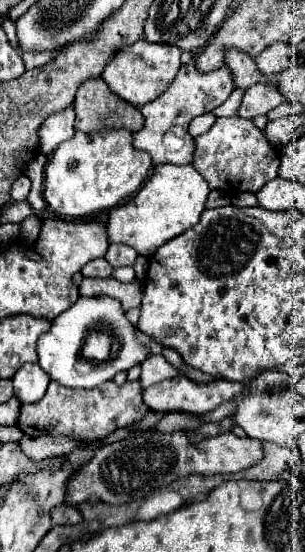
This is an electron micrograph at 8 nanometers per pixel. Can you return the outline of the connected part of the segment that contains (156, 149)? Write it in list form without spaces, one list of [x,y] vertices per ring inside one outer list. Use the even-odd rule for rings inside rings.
[[[190,61],[188,65],[182,65],[178,75],[170,83],[170,87],[160,97],[156,97],[154,101],[140,107],[140,113],[144,115],[144,127],[134,133],[134,147],[140,151],[148,151],[154,165],[190,163],[192,153],[194,153],[194,143],[192,143],[192,137],[188,135],[188,123],[194,117],[210,113],[214,107],[222,105],[228,99],[232,87],[234,85],[232,85],[228,67],[202,75],[196,71],[194,61]]]

